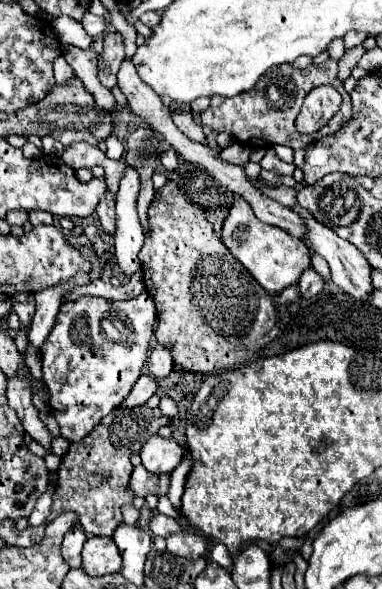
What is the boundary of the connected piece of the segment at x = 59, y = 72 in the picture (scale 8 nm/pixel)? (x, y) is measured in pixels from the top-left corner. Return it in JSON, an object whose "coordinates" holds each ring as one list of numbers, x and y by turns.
{"coordinates":[[58,56,58,58,56,58,56,62,54,62,54,78,56,78,56,82,58,82,58,84,62,84,62,82,70,80,72,76,74,76,72,68,66,64,66,60,64,60,62,56]]}

